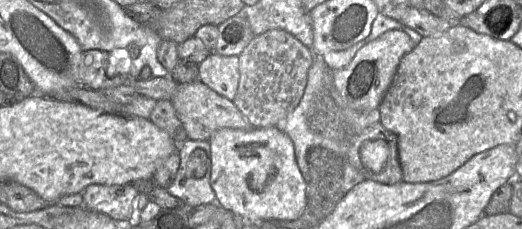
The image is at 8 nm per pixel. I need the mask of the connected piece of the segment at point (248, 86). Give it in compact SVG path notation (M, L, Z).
M281 29L255 35L239 54L239 84L233 99L238 110L255 128L277 126L302 99L314 52L296 37Z

